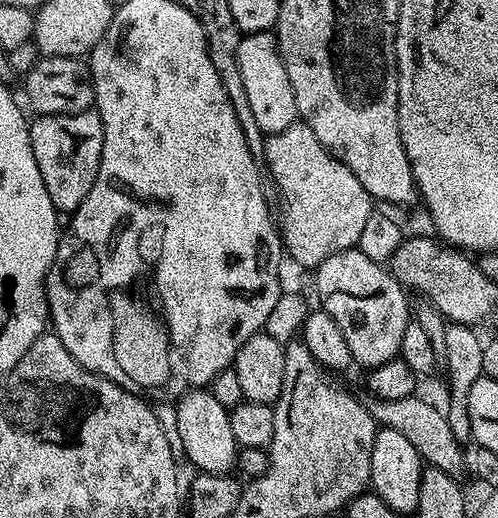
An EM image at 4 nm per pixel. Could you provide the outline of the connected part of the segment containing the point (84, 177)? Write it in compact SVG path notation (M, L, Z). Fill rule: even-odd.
M85 109L81 113L46 113L38 116L29 127L31 151L35 151L35 163L39 163L39 175L43 175L43 183L47 187L47 195L51 195L51 203L65 215L74 211L87 199L91 187L95 183L95 175L99 175L99 163L103 155L103 123L101 116L93 109Z

